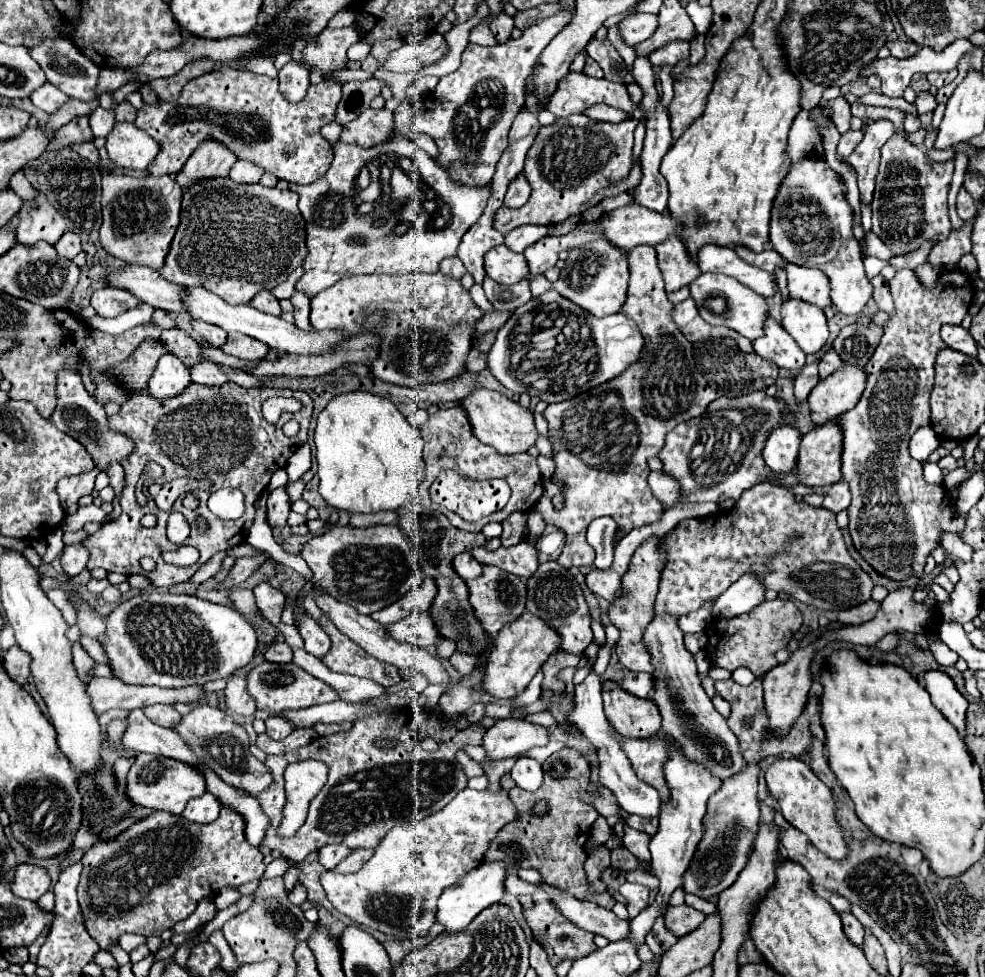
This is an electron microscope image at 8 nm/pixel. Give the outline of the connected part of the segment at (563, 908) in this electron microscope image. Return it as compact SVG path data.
M538 883L538 887L552 897L552 905L576 927L604 935L606 939L624 939L628 935L628 921L620 921L612 911L606 911L590 901L580 901L556 887Z

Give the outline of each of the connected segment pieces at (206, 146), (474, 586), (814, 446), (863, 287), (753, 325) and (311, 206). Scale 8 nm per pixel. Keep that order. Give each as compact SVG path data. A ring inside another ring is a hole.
M206 139L196 147L190 159L184 163L182 171L176 175L180 187L188 187L194 181L206 177L224 177L228 175L230 167L236 163L236 155L224 147L224 143L216 143L214 139Z
M484 565L484 573L476 579L468 579L468 591L470 591L470 603L472 609L476 611L476 619L480 619L480 625L488 635L494 639L498 631L502 629L504 623L514 621L516 617L522 615L524 611L524 601L526 601L526 583L506 571L500 571L498 567Z
M828 421L824 425L818 425L812 429L808 435L802 435L800 443L800 455L796 459L796 471L790 475L776 475L776 485L784 487L796 487L796 485L808 485L808 487L818 487L818 485L832 485L838 483L842 473L840 473L840 443L842 443L842 433L834 421Z
M806 157L796 163L782 181L772 207L772 247L790 263L822 269L830 277L830 299L844 315L860 315L872 297L872 285L864 273L862 249L852 235L852 209L842 195L838 175L820 157Z
M702 273L688 287L690 287L690 297L696 301L700 317L706 323L710 323L710 325L726 325L728 329L738 331L740 335L748 337L750 341L754 341L754 339L758 339L762 335L762 323L766 321L768 305L764 301L764 297L760 297L752 289L748 289L742 283L738 283L736 279L732 279L728 275L720 275L720 273ZM712 297L718 297L720 301L724 301L724 307L712 307L710 305Z
M398 131L388 143L382 143L380 147L362 149L338 140L332 145L332 149L334 161L322 179L310 185L290 185L290 189L300 195L298 207L306 221L308 247L308 255L302 263L304 275L298 279L296 289L306 293L308 297L314 297L322 289L334 285L348 275L402 275L414 271L436 273L442 259L456 255L456 247L462 235L478 221L484 211L484 203L488 201L488 195L492 195L490 183L480 187L468 187L466 183L454 181L448 171L442 171L442 167L438 167L438 163L428 153L424 153L416 143L412 143ZM380 155L404 155L414 163L424 183L432 189L432 213L418 201L406 203L398 213L390 211L382 217L370 217L370 213L360 213L354 181L360 169ZM436 219L442 223L440 229L434 229Z

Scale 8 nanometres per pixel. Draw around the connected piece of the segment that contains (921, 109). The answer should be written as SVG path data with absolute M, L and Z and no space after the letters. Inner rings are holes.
M921 92L919 95L917 95L914 106L919 114L924 114L936 109L937 104L932 94L928 92Z

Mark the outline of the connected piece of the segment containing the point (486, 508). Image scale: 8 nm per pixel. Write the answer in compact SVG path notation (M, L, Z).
M450 469L448 471L442 471L438 475L438 479L430 487L430 499L436 505L446 507L446 509L458 513L460 517L464 517L468 521L478 521L484 515L490 515L496 509L502 509L508 503L508 497L510 497L510 487L508 487L508 483L504 479L470 481L470 479L464 479L460 473L450 471Z

